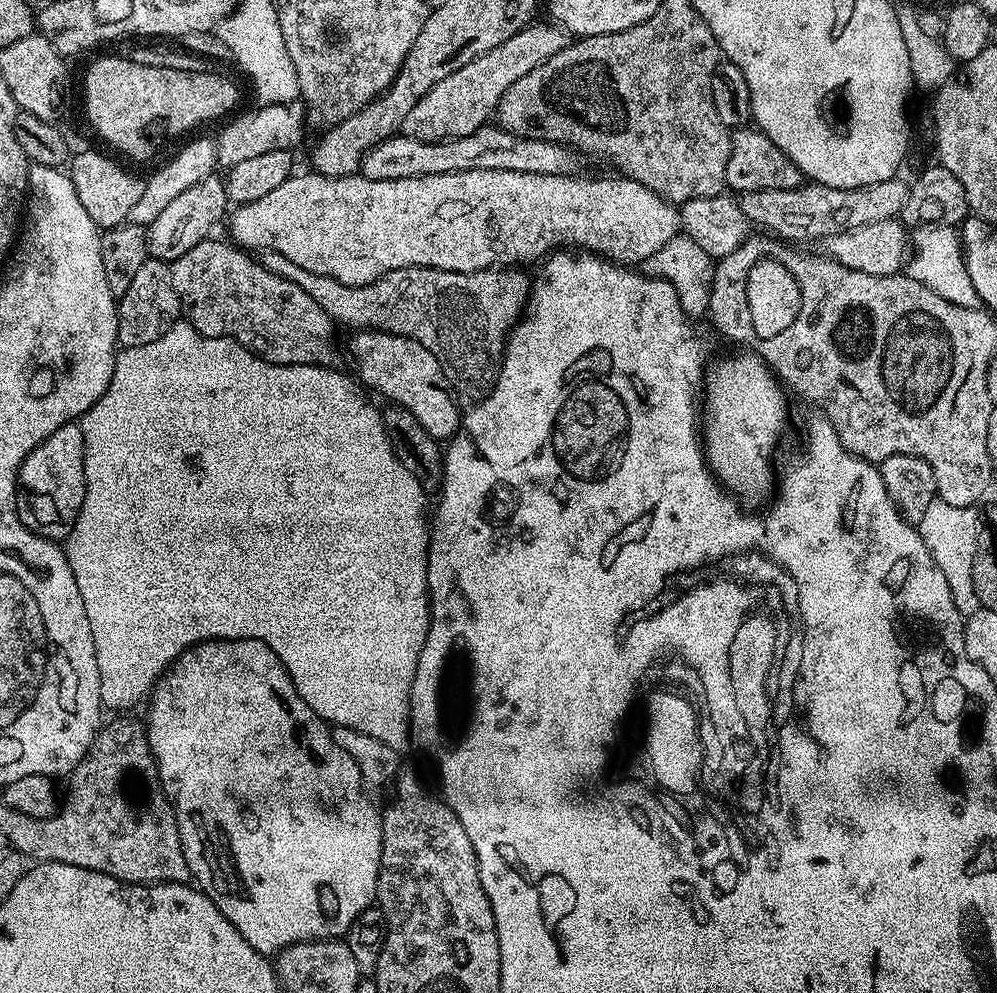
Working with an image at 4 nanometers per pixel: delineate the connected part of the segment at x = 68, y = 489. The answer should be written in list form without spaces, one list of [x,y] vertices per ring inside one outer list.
[[[79,423],[63,424],[44,439],[22,462],[18,484],[32,495],[19,497],[21,522],[48,540],[67,541],[84,501],[84,439]]]

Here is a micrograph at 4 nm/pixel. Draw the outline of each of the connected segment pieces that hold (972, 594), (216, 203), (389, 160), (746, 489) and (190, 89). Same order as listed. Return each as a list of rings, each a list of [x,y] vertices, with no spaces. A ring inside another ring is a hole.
[[[934,499],[926,506],[926,514],[922,514],[918,531],[926,550],[930,550],[930,558],[942,570],[946,577],[946,586],[954,598],[954,606],[962,614],[971,614],[981,608],[980,599],[974,590],[972,577],[972,555],[976,545],[976,530],[978,527],[978,512],[975,507],[950,506],[950,502]]]
[[[216,174],[208,176],[202,182],[190,186],[185,193],[178,194],[158,214],[158,218],[148,225],[148,253],[156,260],[171,262],[186,254],[198,242],[207,239],[213,232],[214,226],[227,213],[230,201],[226,194],[223,179]]]
[[[489,122],[474,134],[443,140],[442,142],[418,142],[397,134],[378,142],[362,158],[359,175],[371,180],[397,180],[398,178],[418,178],[430,174],[450,174],[462,170],[510,170],[526,174],[546,174],[562,176],[569,171],[572,160],[569,149],[562,144],[550,144],[545,140],[527,140],[524,136],[514,136],[504,128]]]
[[[744,355],[718,361],[703,377],[702,447],[717,484],[741,505],[756,510],[759,504],[767,505],[774,492],[772,451],[788,424],[789,397],[759,356]]]
[[[127,55],[104,56],[88,68],[84,76],[84,108],[92,128],[112,148],[132,160],[148,160],[171,136],[180,136],[199,124],[208,124],[219,116],[227,117],[236,104],[236,88],[215,70],[187,72],[166,70],[158,66],[138,66]]]

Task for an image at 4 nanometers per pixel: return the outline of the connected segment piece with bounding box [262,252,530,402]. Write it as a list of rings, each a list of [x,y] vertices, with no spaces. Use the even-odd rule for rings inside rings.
[[[277,252],[263,253],[262,263],[274,274],[302,286],[302,290],[306,290],[306,294],[310,294],[310,298],[314,298],[314,302],[318,302],[318,306],[322,306],[322,310],[326,310],[326,314],[330,314],[337,325],[345,324],[351,330],[393,332],[399,336],[414,338],[414,342],[422,342],[422,346],[426,346],[426,350],[430,350],[430,354],[438,358],[444,371],[443,379],[457,393],[460,391],[468,402],[483,400],[496,385],[498,365],[504,355],[506,341],[530,300],[530,280],[516,272],[520,270],[451,272],[437,268],[403,268],[389,272],[380,280],[369,284],[350,286],[329,276],[302,270]]]

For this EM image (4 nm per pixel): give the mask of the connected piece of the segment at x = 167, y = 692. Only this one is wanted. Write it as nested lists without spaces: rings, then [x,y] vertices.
[[[202,640],[199,644],[195,644],[193,648],[187,648],[173,664],[168,665],[167,672],[153,686],[147,704],[146,731],[148,733],[148,745],[152,751],[152,757],[156,760],[156,772],[160,776],[160,787],[163,788],[165,796],[172,801],[172,808],[176,811],[176,821],[182,838],[182,850],[186,854],[188,871],[194,877],[195,883],[199,885],[204,895],[212,899],[214,906],[218,906],[220,913],[236,927],[238,934],[242,934],[242,938],[246,938],[246,942],[250,942],[250,946],[254,946],[254,950],[265,954],[281,952],[286,946],[297,944],[300,940],[335,940],[347,937],[350,926],[366,909],[373,907],[376,900],[376,887],[378,886],[380,859],[382,858],[382,822],[380,821],[382,812],[379,807],[376,809],[372,805],[371,798],[364,793],[366,785],[360,776],[354,758],[350,758],[350,754],[343,752],[333,742],[329,725],[317,716],[314,709],[306,706],[306,702],[298,694],[298,690],[294,690],[294,682],[290,682],[290,674],[286,674],[286,666],[282,666],[278,654],[274,654],[274,650],[270,650],[270,646],[266,646],[260,640]]]

